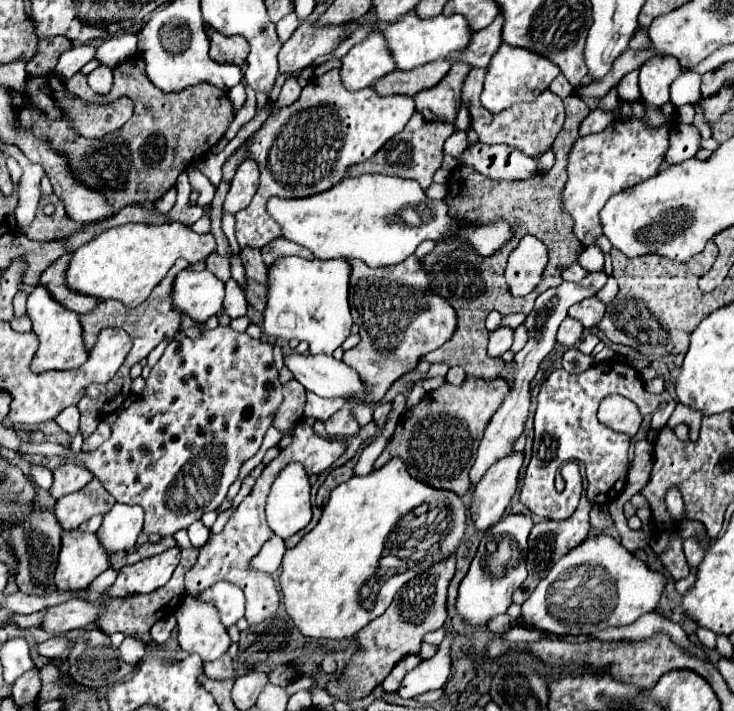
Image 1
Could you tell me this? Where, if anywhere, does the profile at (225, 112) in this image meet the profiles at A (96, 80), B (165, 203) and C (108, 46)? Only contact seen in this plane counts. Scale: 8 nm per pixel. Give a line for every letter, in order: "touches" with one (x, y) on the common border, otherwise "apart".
A: touches (100, 94)
B: touches (164, 194)
C: touches (123, 61)

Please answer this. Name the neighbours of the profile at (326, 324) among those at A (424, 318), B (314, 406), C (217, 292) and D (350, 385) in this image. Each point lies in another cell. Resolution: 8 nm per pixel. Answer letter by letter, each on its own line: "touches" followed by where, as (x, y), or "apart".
A: touches (347, 291)
B: apart
C: apart
D: touches (321, 353)

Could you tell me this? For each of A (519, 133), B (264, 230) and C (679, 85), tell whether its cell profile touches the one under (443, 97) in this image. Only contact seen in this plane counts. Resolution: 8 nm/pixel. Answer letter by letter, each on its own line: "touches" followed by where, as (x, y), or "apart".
A: touches (462, 84)
B: touches (414, 104)
C: apart

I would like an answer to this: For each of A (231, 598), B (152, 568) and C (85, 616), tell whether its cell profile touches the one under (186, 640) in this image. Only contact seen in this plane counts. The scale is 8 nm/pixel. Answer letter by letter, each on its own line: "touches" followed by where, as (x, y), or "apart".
A: touches (217, 610)
B: apart
C: apart

